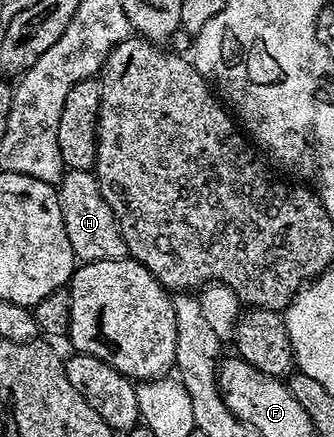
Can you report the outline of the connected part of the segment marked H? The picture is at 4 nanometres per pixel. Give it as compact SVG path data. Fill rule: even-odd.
M65 171L58 185L58 191L62 206L62 222L66 226L66 238L70 238L70 246L77 261L89 264L123 260L128 256L128 247L114 218L114 210L110 210L106 198L102 198L96 177L91 171Z

